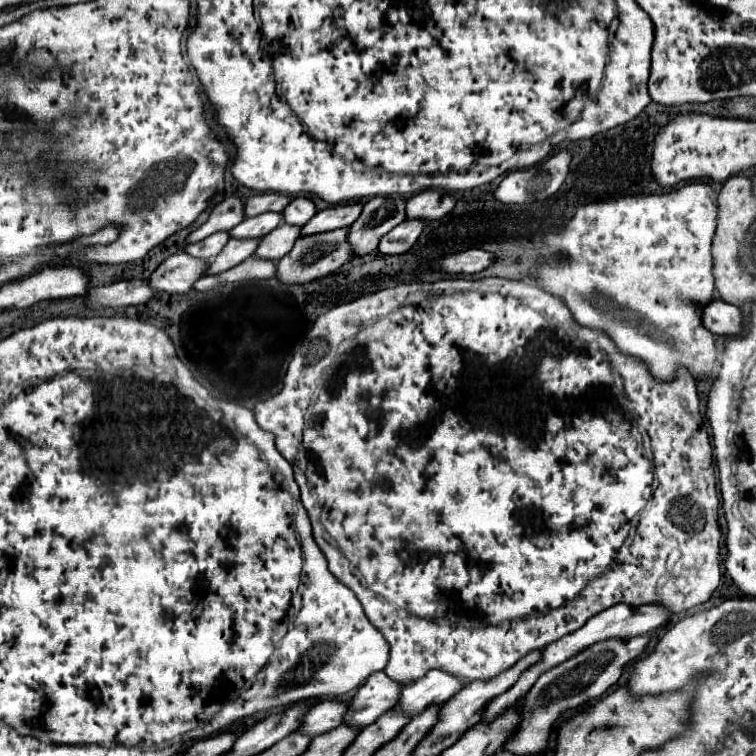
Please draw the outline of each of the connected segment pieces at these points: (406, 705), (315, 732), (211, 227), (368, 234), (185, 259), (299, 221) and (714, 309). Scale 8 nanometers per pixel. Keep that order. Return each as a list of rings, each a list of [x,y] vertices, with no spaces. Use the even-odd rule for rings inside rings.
[[[429,670],[421,680],[403,688],[397,708],[413,716],[425,710],[427,706],[447,702],[447,698],[455,696],[459,690],[463,690],[463,686],[465,684],[459,678],[443,670]]]
[[[337,700],[317,702],[303,716],[299,730],[307,730],[307,734],[311,734],[311,736],[319,736],[319,734],[343,724],[343,718],[347,712],[349,712],[349,702],[337,702]]]
[[[231,196],[231,198],[225,198],[221,204],[217,204],[211,214],[209,214],[209,220],[199,226],[195,232],[191,232],[191,236],[187,238],[189,244],[193,242],[199,242],[215,232],[221,232],[221,230],[233,230],[239,222],[245,220],[245,206],[243,206],[243,198],[237,198],[237,196]]]
[[[401,196],[371,198],[349,230],[349,242],[355,246],[355,252],[369,254],[377,250],[379,240],[405,220],[405,204],[407,200]]]
[[[179,252],[169,256],[153,274],[151,288],[167,294],[185,294],[193,288],[193,284],[207,274],[207,266],[211,262],[203,258],[193,258],[187,252]]]
[[[297,196],[291,200],[291,204],[283,210],[283,218],[287,224],[297,224],[297,226],[303,226],[305,222],[309,222],[313,216],[315,216],[317,208],[313,204],[311,198],[305,198],[305,196]]]
[[[715,300],[705,308],[703,324],[707,324],[707,328],[713,334],[719,334],[719,336],[735,334],[737,336],[743,330],[743,314],[737,306],[727,304],[723,300]]]

